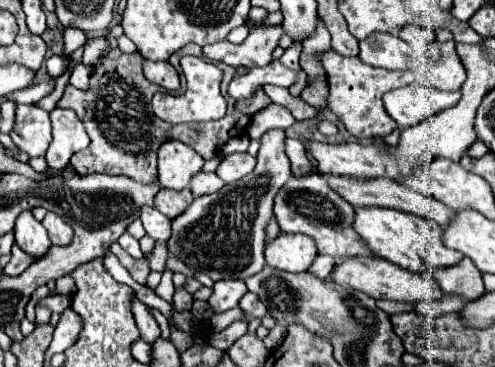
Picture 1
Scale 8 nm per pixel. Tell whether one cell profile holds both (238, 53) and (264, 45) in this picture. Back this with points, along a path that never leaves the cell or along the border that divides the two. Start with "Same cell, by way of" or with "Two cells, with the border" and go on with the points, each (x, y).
Same cell, by way of (260, 42)

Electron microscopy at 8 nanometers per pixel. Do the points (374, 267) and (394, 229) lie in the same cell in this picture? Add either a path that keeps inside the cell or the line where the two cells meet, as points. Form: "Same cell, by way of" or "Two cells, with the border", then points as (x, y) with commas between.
Two cells, with the border (372, 255), (388, 260), (388, 262), (393, 262), (406, 270), (415, 273), (421, 272), (421, 275), (429, 275)

